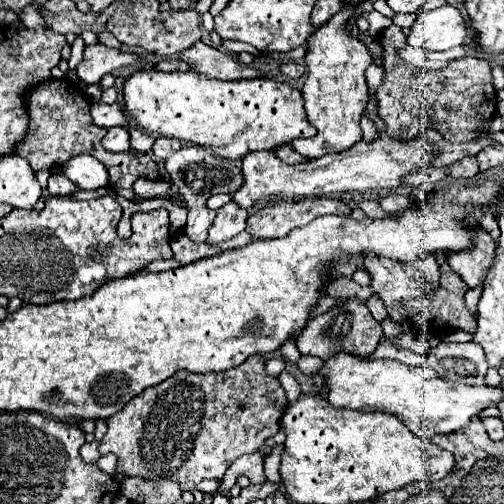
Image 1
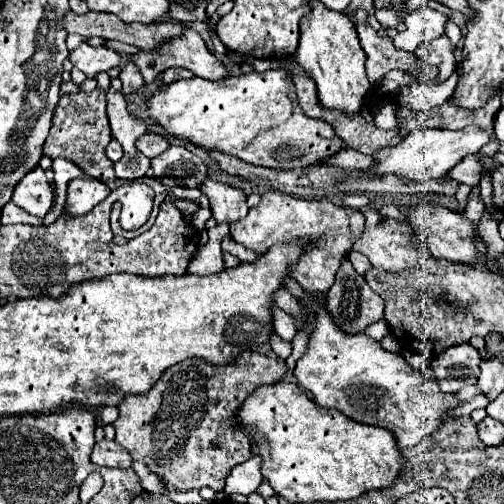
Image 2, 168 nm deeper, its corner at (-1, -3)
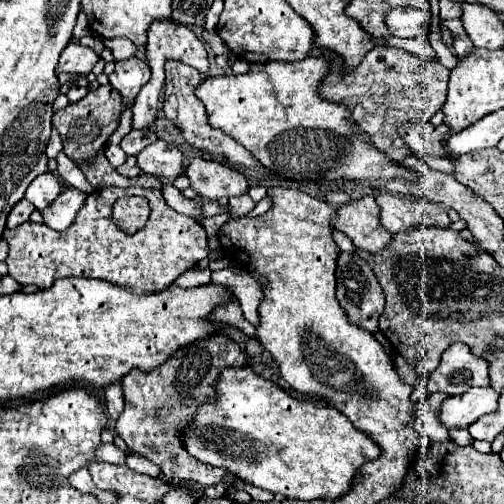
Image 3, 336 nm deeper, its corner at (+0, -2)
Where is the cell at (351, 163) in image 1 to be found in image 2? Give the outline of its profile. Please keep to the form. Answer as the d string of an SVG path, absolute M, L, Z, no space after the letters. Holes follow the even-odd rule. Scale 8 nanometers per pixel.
M469 124L463 130L431 130L423 128L417 132L411 132L409 136L403 138L403 142L395 148L383 148L373 158L377 164L369 168L367 172L371 174L397 174L401 178L421 182L421 180L431 180L431 178L441 178L445 176L455 164L459 164L465 156L479 152L487 142L491 140L491 134L485 132L483 128L477 128L475 124Z

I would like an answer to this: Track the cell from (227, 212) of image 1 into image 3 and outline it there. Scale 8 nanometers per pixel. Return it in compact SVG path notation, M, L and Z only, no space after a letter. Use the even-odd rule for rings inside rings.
M194 157L186 175L190 179L190 187L206 201L218 201L220 197L240 197L248 193L246 177L216 161Z

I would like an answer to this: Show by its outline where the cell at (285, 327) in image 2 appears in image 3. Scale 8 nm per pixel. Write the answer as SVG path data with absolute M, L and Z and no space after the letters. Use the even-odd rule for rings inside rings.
M228 267L220 271L212 271L212 281L228 287L240 301L244 317L252 325L258 325L258 307L262 303L262 287L250 275L246 275L238 267Z

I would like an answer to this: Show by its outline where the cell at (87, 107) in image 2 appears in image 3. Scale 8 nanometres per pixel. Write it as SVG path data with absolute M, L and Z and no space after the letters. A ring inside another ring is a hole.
M106 85L106 87L90 89L84 99L80 99L78 103L70 103L68 107L58 109L54 113L52 125L58 129L58 133L62 137L62 143L64 143L62 151L82 169L82 173L86 175L88 183L94 189L108 187L108 185L114 185L114 187L132 187L132 185L138 185L138 179L126 179L126 177L118 175L116 169L110 167L110 163L108 163L108 159L104 155L106 143L108 143L110 135L118 127L120 111L122 111L120 93L112 85Z

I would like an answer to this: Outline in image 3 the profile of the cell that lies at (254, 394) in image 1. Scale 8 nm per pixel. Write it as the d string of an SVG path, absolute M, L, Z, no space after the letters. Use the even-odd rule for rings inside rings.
M214 335L200 343L192 343L180 349L168 363L160 365L156 371L144 375L142 371L130 371L122 379L124 391L124 411L116 419L116 435L120 435L130 453L138 453L162 469L162 475L170 481L194 483L200 487L218 485L226 479L228 471L202 463L188 455L184 447L184 427L192 423L196 411L204 403L214 403L218 373L226 367L246 367L250 365L248 353L238 349L238 343L226 335Z

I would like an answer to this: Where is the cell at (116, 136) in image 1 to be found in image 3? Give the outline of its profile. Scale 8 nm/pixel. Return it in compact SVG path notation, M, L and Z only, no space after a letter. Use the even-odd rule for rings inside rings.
M108 145L106 147L106 157L108 157L112 167L118 167L126 161L126 153L120 149L120 145Z

